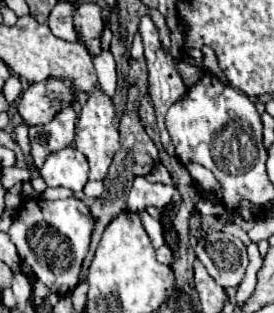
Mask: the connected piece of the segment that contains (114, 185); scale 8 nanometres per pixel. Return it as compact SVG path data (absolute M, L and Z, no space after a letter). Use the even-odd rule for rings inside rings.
M131 59L131 61L129 61L127 81L129 81L127 107L125 107L125 113L123 113L121 123L119 123L121 149L115 153L115 159L113 159L113 163L111 163L111 167L109 167L109 173L107 173L107 177L105 177L105 191L103 191L103 195L97 197L97 199L93 201L93 205L89 207L91 215L93 215L93 221L95 221L95 229L93 229L89 253L87 253L87 257L85 257L85 265L81 267L81 277L79 277L79 281L85 281L85 279L87 279L87 267L89 267L91 261L93 261L97 243L99 243L99 239L101 239L105 227L113 221L113 217L117 217L119 213L127 211L127 195L129 195L129 191L131 191L131 187L133 187L135 177L139 177L139 175L149 175L151 169L159 163L157 147L155 147L155 143L149 139L149 135L145 133L143 125L139 123L139 115L137 115L139 97L147 93L147 65L145 65L145 59Z

